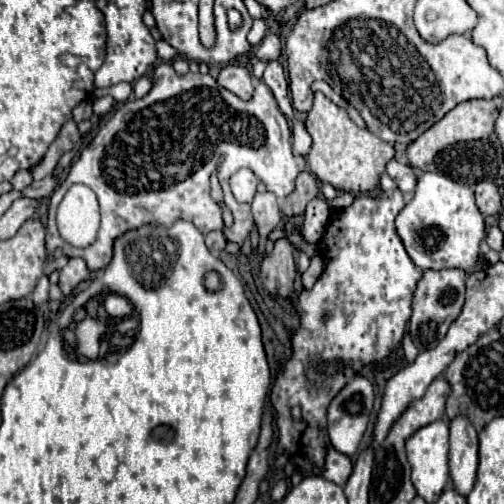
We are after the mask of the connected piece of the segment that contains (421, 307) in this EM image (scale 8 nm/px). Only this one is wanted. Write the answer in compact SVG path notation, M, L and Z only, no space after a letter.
M458 268L424 272L424 276L418 282L418 288L414 292L412 318L410 318L410 326L408 326L414 346L420 352L434 348L446 336L450 324L458 318L458 314L464 306L464 282L466 282L466 272L458 270Z

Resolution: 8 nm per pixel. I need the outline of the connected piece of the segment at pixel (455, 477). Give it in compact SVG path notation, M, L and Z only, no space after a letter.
M456 416L450 422L450 480L458 494L468 496L476 482L478 434L468 418Z

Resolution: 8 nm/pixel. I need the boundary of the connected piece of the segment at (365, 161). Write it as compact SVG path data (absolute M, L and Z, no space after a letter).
M322 92L314 94L314 106L306 118L306 130L312 136L312 148L306 156L310 172L320 182L328 182L340 192L362 194L374 190L378 186L378 176L384 174L388 160L394 158L394 148L388 142L358 128L348 118L346 110L336 106Z

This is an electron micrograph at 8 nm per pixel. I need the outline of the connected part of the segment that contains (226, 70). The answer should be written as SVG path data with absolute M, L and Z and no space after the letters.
M232 64L232 66L224 66L220 70L218 76L218 84L224 86L226 90L230 90L232 94L236 94L242 100L250 100L254 86L252 86L252 74L240 66L240 64Z

